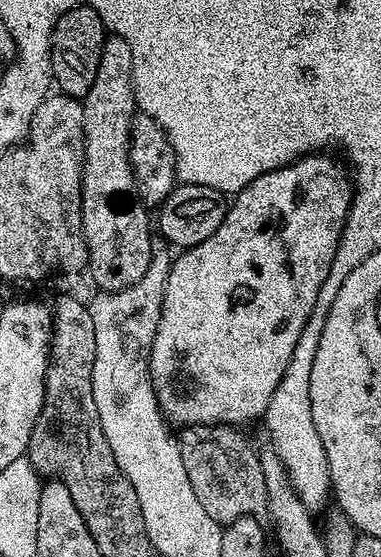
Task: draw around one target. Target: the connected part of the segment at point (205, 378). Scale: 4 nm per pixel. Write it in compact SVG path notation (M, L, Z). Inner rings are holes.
M333 154L303 155L287 167L256 177L256 181L252 181L243 191L233 196L220 229L216 229L212 237L208 237L208 241L200 241L200 245L185 248L179 254L182 256L171 262L160 309L160 325L156 325L156 337L150 350L150 380L154 386L158 408L162 410L167 424L178 423L179 428L195 427L201 423L243 425L242 423L250 423L253 419L261 420L265 416L268 401L272 401L272 393L276 393L276 385L280 385L280 377L284 377L284 369L288 369L288 361L292 361L292 349L296 349L296 341L300 341L300 333L304 333L304 325L316 305L316 293L320 293L320 285L324 285L328 269L332 269L332 257L336 257L340 233L346 229L352 198L352 179L347 168L341 162L338 164L330 155Z

